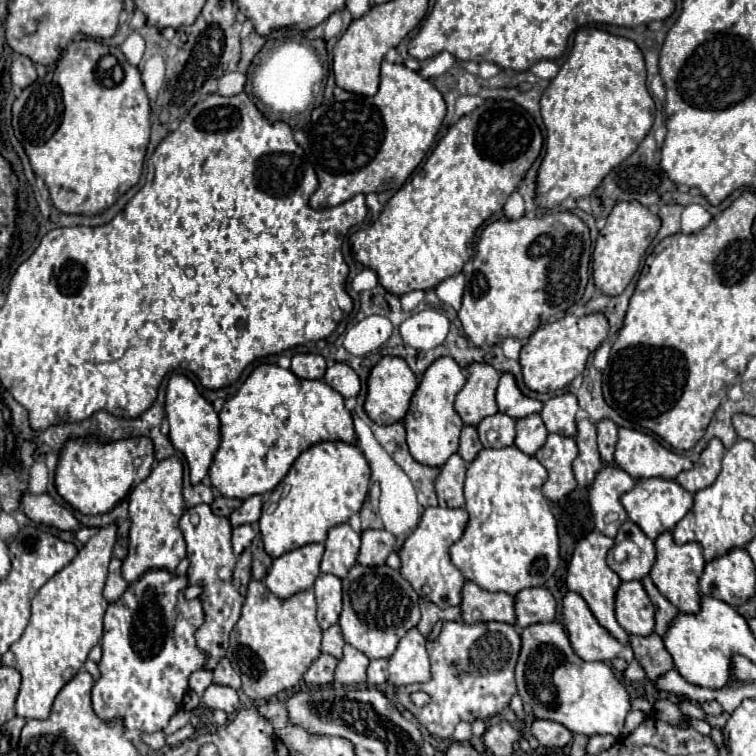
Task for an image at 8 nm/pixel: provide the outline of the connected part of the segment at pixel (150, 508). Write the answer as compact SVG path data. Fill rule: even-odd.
M171 455L151 469L149 477L143 479L127 497L129 501L129 547L123 559L121 571L127 581L137 581L145 569L175 569L185 557L185 539L179 529L179 519L185 511L183 503L183 463L177 455Z

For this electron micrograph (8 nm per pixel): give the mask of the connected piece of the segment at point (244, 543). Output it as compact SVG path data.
M237 525L237 527L233 527L233 537L231 537L231 541L233 541L233 551L235 551L235 555L239 555L243 549L247 549L247 547L251 545L253 537L255 537L255 533L253 533L251 525Z

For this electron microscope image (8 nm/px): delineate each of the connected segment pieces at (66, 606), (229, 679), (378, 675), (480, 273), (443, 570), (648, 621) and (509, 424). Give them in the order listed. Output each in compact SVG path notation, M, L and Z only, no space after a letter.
M111 523L107 527L101 527L75 555L75 559L65 565L59 573L55 573L35 595L33 605L31 605L31 619L29 625L25 627L25 633L17 643L11 645L11 651L15 653L15 669L21 673L21 691L17 695L15 711L19 717L25 719L45 719L49 715L51 703L59 689L77 674L77 671L83 667L91 647L95 647L101 637L103 637L103 613L107 607L107 601L103 599L103 587L107 579L107 567L111 559L111 551L115 545L115 535L117 535L117 525Z
M223 657L223 659L217 663L217 667L213 669L213 681L219 683L219 685L229 685L229 687L233 687L233 689L239 689L239 687L241 687L239 677L235 675L229 659L225 659L225 657Z
M373 659L367 667L367 683L379 687L387 681L387 659Z
M569 211L551 213L543 217L519 217L519 219L497 219L489 223L477 243L477 253L471 261L473 271L467 275L463 305L459 319L467 339L475 345L499 345L507 337L529 337L539 325L553 317L561 317L573 303L581 301L591 259L591 235L589 227Z
M427 507L421 515L419 525L415 531L405 539L399 557L401 557L401 575L411 583L411 587L435 603L441 609L453 607L461 603L461 587L465 583L463 573L451 563L449 547L463 535L463 529L467 525L467 511L463 507L451 509L451 507Z
M623 581L615 595L617 623L629 635L653 633L653 605L639 581Z
M495 413L495 415L485 417L485 419L477 425L477 433L479 433L479 439L481 439L483 447L491 447L489 441L485 439L485 433L487 433L489 429L497 429L497 431L499 431L497 447L509 447L509 445L513 445L515 419L511 419L511 417L505 415L505 413Z

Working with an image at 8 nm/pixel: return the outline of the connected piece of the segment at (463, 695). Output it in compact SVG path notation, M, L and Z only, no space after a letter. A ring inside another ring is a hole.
M445 621L437 639L427 641L431 679L425 683L397 687L397 699L431 735L449 739L459 721L473 721L475 717L487 719L501 713L509 705L511 695L517 693L515 663L519 647L519 633L509 623L493 621L465 625L459 621ZM417 689L423 689L431 695L431 703L421 709L409 701L409 693Z

